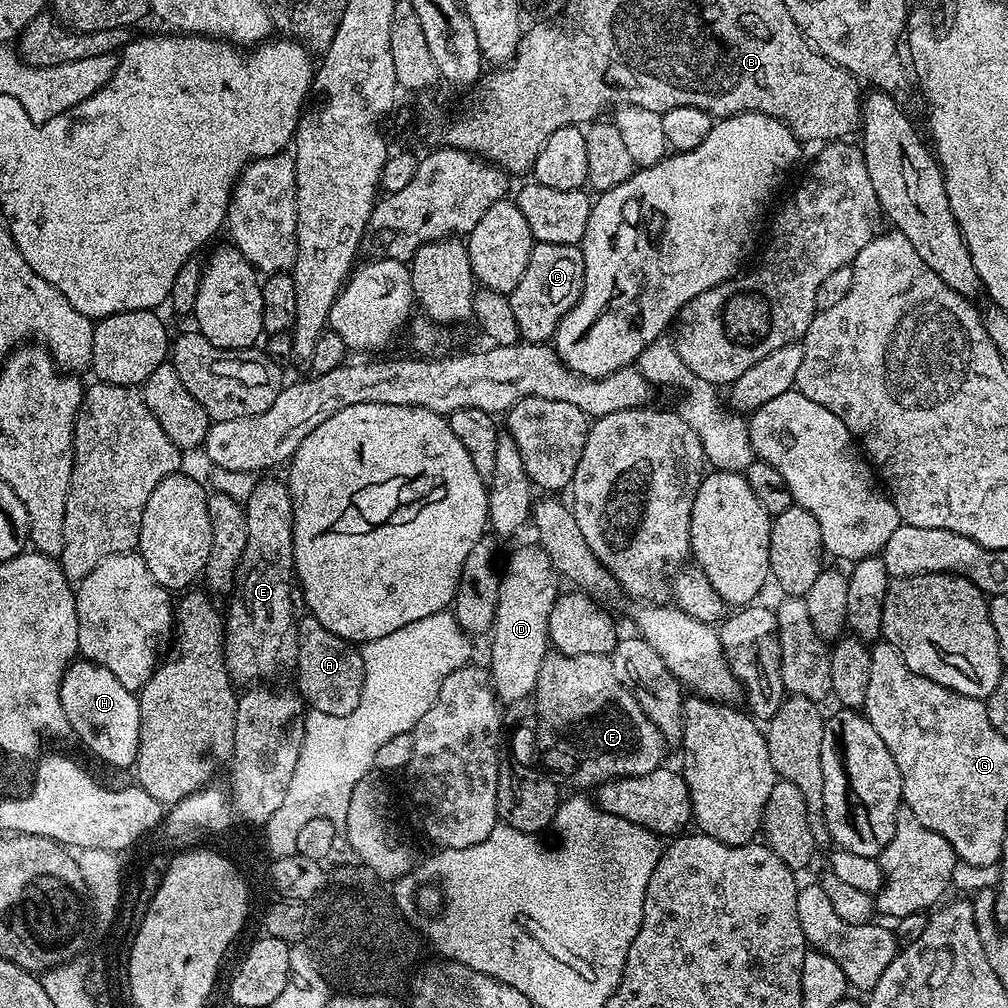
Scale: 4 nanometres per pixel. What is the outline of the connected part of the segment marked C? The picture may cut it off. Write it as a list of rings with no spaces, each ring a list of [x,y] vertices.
[[[533,243],[526,274],[522,274],[522,282],[508,296],[521,341],[529,344],[551,341],[564,315],[580,300],[583,289],[584,254],[577,245]]]

